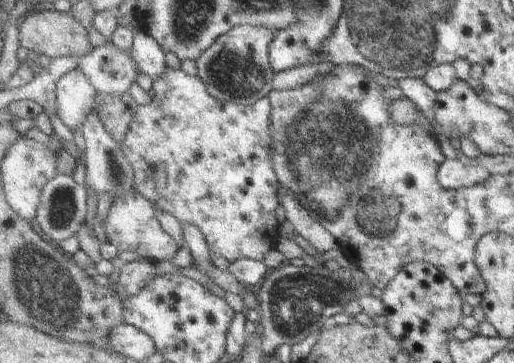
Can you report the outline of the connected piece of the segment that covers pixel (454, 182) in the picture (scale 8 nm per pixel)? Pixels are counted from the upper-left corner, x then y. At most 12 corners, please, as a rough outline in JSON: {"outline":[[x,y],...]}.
{"outline":[[446,159],[439,168],[445,189],[463,189],[491,179],[485,167]]}

